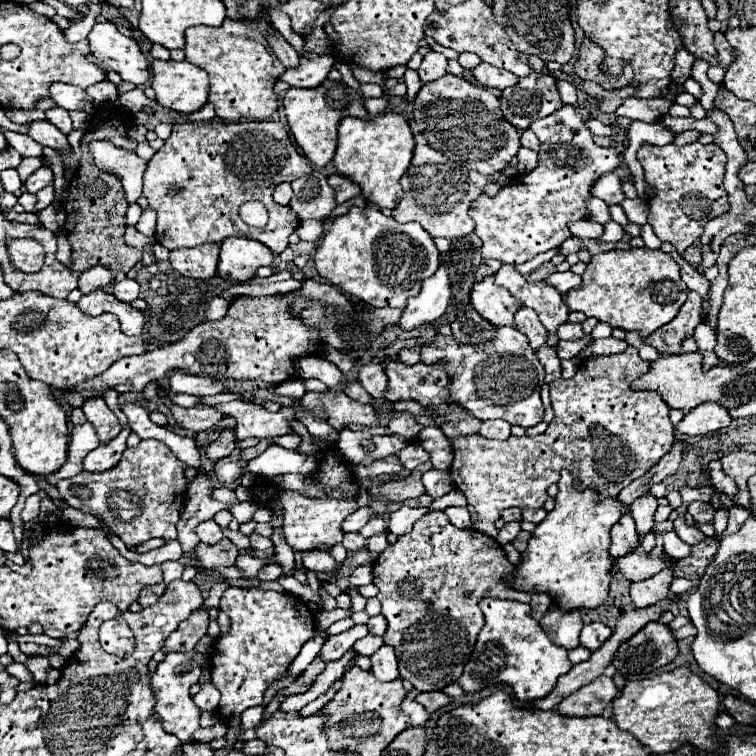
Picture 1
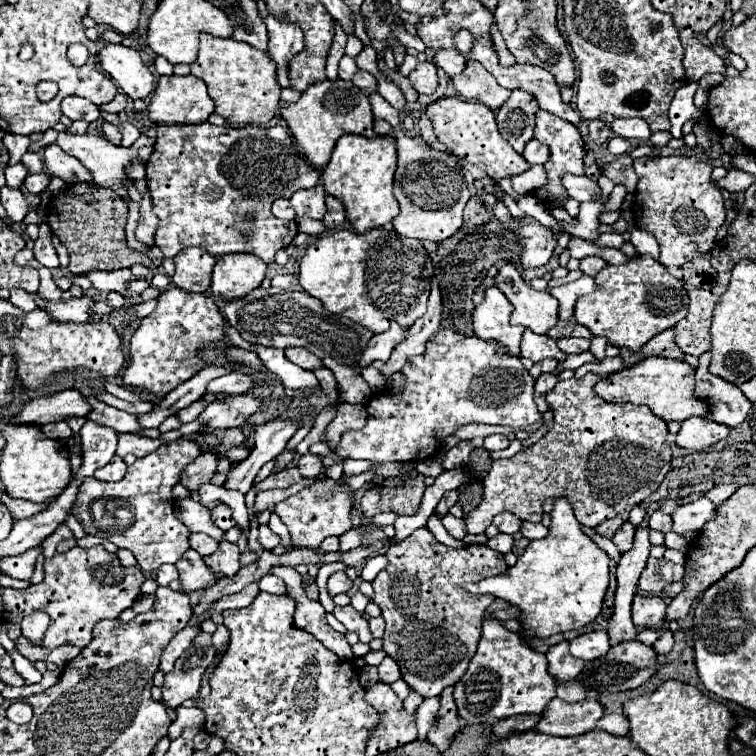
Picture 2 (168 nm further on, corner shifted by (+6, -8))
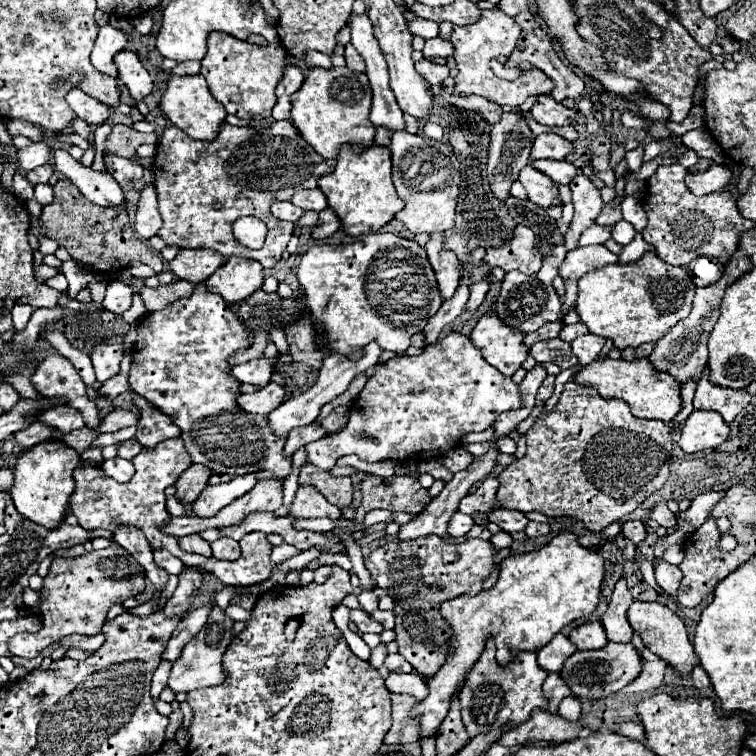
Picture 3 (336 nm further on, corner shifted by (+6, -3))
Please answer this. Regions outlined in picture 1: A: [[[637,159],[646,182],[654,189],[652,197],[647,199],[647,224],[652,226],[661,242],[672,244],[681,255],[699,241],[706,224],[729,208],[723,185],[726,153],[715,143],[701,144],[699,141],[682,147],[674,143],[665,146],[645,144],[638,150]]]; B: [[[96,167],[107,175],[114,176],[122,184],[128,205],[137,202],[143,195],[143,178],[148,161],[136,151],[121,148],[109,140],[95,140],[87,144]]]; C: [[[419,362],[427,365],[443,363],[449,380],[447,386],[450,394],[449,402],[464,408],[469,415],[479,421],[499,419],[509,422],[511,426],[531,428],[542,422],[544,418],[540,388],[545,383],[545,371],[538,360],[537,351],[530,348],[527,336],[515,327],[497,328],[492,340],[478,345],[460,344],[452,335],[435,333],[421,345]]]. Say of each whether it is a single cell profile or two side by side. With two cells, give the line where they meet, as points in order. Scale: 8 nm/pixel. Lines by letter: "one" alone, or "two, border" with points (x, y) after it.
A: one
B: one
C: one

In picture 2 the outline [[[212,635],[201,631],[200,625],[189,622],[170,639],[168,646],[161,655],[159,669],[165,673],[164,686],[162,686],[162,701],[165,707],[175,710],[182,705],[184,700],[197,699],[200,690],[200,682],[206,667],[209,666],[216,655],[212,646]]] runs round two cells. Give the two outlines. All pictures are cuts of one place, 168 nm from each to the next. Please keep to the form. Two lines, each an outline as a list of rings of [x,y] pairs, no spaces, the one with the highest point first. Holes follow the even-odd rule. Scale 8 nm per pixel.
[[[189,622],[180,632],[177,632],[163,650],[159,669],[164,673],[172,671],[177,658],[180,658],[192,646],[191,642],[196,639],[200,631],[200,625],[196,625],[195,622]]]
[[[200,631],[191,643],[192,646],[177,658],[173,670],[164,675],[161,702],[171,710],[182,705],[184,700],[197,699],[204,671],[216,655],[212,635],[205,631]]]

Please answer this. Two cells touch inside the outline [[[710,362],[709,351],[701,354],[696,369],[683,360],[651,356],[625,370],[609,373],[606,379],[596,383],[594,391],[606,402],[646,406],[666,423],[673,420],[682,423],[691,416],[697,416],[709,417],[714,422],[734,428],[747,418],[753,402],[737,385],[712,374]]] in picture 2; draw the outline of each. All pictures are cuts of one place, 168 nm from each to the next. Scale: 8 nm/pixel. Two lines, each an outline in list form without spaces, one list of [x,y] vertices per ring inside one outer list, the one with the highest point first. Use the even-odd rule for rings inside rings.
[[[709,351],[699,357],[695,369],[694,394],[697,398],[707,400],[710,408],[709,419],[728,428],[734,428],[747,418],[753,402],[738,389],[737,385],[732,385],[712,374],[709,371],[710,362]]]
[[[651,356],[642,359],[637,364],[620,370],[620,372],[609,373],[606,379],[601,379],[594,386],[598,396],[613,403],[631,403],[638,406],[643,405],[652,410],[665,420],[665,422],[684,422],[691,416],[709,417],[710,408],[707,400],[697,398],[695,389],[695,369],[683,360],[661,358]]]

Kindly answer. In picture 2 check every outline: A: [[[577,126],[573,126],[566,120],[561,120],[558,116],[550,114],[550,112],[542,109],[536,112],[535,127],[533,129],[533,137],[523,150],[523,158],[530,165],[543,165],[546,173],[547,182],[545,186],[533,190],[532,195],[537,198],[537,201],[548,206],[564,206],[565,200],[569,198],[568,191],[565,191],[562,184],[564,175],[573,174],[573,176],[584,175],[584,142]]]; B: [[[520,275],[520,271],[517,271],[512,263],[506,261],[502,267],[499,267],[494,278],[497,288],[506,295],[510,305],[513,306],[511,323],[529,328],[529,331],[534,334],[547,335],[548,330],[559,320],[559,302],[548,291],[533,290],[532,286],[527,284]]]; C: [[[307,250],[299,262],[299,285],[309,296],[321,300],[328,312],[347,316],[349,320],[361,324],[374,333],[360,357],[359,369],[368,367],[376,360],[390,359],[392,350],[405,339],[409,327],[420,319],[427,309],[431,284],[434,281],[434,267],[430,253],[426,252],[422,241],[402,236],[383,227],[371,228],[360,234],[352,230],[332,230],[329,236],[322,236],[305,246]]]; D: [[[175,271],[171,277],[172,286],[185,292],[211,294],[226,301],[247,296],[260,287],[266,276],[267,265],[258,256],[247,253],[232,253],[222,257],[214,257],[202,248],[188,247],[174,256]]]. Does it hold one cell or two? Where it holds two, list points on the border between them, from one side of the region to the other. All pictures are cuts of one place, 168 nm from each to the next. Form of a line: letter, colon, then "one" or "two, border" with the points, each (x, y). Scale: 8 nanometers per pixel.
A: two, border (533, 136), (548, 150), (548, 157), (542, 164)
B: one
C: two, border (409, 326), (402, 325), (394, 320), (383, 331), (374, 333)
D: two, border (217, 257), (211, 270), (209, 291)

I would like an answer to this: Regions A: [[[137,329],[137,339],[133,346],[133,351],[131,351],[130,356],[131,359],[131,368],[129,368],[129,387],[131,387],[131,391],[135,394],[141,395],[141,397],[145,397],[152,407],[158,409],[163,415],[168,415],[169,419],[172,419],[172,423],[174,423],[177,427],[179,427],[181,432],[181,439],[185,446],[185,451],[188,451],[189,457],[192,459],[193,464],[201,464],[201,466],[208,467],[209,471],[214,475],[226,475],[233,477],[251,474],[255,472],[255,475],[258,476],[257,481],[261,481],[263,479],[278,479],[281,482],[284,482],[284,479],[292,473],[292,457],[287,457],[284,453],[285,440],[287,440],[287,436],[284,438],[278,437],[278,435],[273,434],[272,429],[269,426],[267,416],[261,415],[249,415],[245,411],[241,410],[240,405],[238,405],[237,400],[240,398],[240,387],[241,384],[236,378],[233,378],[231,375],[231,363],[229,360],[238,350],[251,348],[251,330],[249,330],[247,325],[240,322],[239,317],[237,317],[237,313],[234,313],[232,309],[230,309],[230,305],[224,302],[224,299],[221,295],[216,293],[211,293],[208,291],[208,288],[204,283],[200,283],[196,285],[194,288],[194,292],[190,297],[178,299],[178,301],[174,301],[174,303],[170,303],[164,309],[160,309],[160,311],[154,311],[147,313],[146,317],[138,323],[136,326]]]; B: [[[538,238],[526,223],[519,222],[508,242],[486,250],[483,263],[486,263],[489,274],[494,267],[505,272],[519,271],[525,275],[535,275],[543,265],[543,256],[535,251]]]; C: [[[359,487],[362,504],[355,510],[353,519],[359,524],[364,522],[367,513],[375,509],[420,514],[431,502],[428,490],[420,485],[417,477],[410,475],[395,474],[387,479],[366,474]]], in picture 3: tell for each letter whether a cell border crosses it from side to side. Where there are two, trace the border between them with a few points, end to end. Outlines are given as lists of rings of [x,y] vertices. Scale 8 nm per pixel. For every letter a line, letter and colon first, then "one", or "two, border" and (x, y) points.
A: one
B: one
C: one

